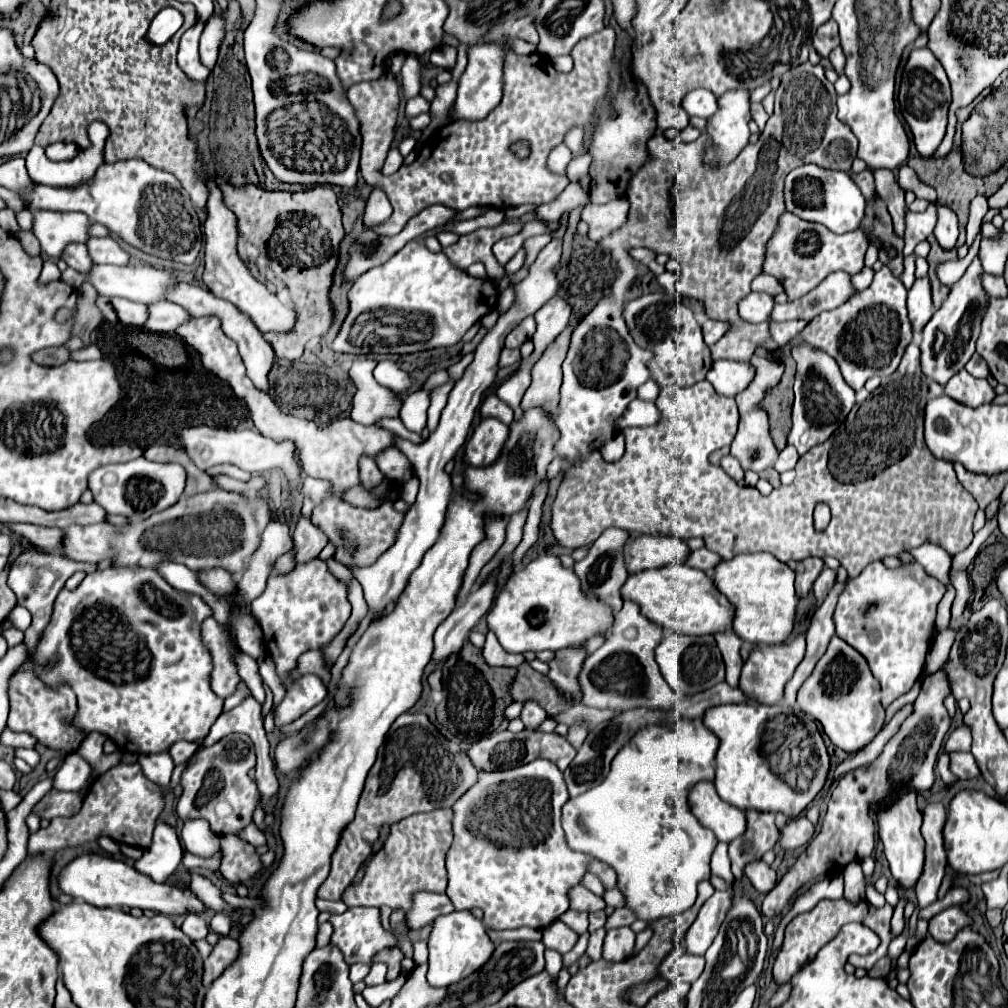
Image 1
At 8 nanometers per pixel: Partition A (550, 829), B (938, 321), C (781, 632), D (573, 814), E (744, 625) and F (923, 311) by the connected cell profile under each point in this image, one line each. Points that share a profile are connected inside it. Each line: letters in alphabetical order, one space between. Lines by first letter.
A
B
C E
D
F

